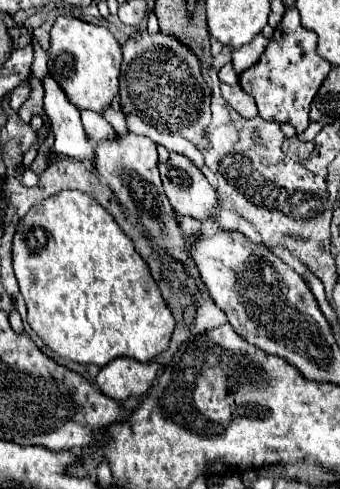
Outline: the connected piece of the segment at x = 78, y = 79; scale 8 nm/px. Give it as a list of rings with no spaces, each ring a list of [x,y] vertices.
[[[58,17],[50,31],[50,51],[48,51],[50,75],[64,89],[68,101],[76,109],[88,109],[102,113],[112,105],[120,89],[120,65],[122,47],[106,27],[84,23],[76,17]]]

